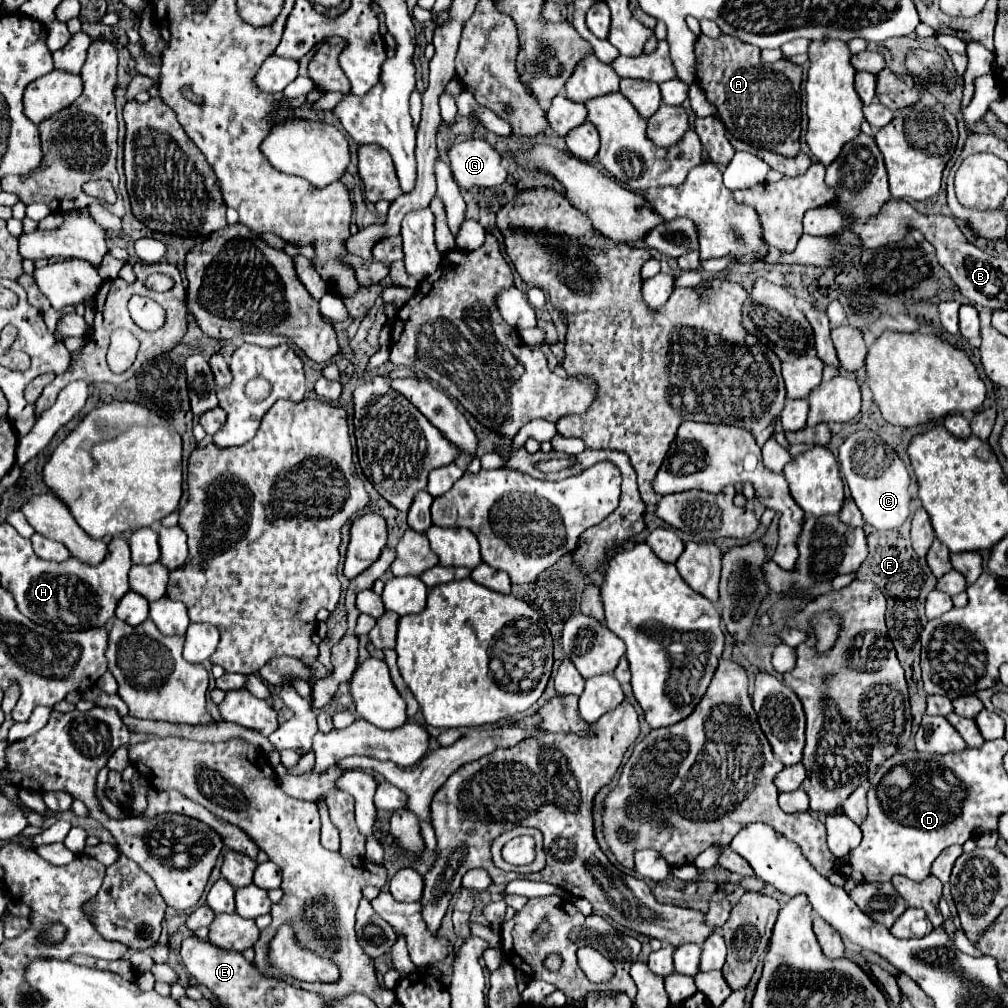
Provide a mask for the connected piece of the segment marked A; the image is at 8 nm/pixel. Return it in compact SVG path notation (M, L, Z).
M725 34L717 40L701 36L695 44L695 56L697 76L701 82L707 82L701 90L717 108L715 116L721 118L733 138L787 158L799 154L801 66L789 60L761 64L759 48Z

